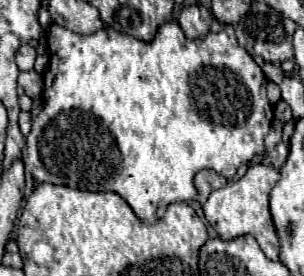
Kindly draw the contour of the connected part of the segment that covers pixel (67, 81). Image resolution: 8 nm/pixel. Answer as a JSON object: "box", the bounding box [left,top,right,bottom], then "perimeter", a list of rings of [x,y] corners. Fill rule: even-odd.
{"box":[26,22,272,224],"perimeter":[[[164,22],[160,26],[160,30],[156,32],[152,42],[142,42],[136,40],[128,34],[120,34],[112,28],[102,28],[94,34],[74,34],[58,24],[52,24],[46,32],[46,42],[48,42],[48,54],[50,54],[50,64],[44,72],[44,108],[42,112],[34,118],[34,126],[32,132],[26,138],[26,168],[30,170],[32,178],[36,182],[52,182],[52,184],[64,184],[70,188],[80,188],[80,190],[110,190],[120,194],[130,208],[134,210],[134,214],[144,222],[144,224],[154,224],[158,222],[168,204],[172,202],[190,202],[196,200],[198,192],[192,184],[194,174],[202,168],[210,168],[216,170],[218,174],[226,176],[228,180],[234,178],[236,170],[242,164],[248,164],[256,154],[264,154],[264,136],[270,130],[270,122],[272,122],[272,104],[266,98],[266,76],[262,74],[260,66],[252,60],[252,56],[238,46],[236,42],[236,34],[232,26],[224,26],[218,34],[206,34],[206,38],[202,40],[188,40],[182,32],[182,28],[178,26],[178,22]],[[244,134],[252,136],[252,142],[244,142]]]}

